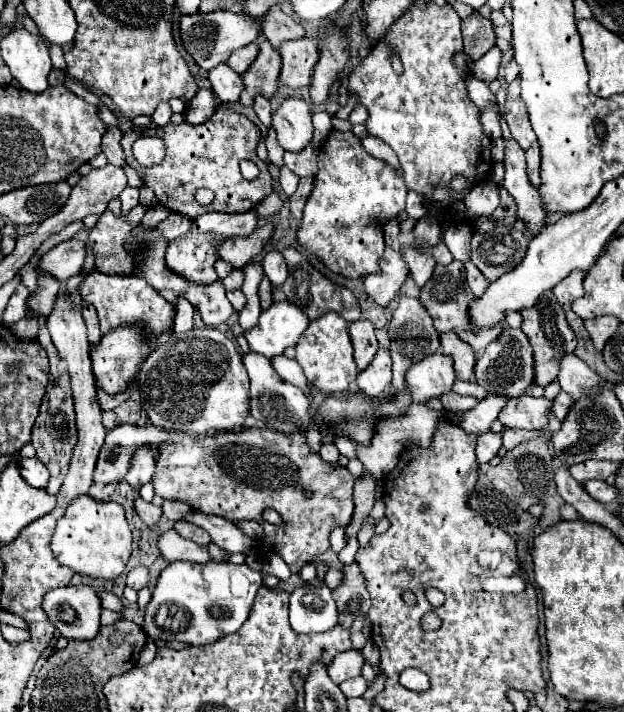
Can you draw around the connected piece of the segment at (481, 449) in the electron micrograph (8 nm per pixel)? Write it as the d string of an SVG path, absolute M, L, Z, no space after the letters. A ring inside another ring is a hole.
M485 431L479 439L477 439L477 461L479 465L489 463L493 459L493 455L497 455L497 451L501 449L501 433L493 433L493 431Z

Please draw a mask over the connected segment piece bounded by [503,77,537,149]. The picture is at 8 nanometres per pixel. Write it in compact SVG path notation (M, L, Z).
M519 77L507 87L507 103L503 105L503 117L511 129L513 139L523 149L529 149L529 145L533 145L537 141L529 115L527 115L527 107L523 103L523 99L519 97Z

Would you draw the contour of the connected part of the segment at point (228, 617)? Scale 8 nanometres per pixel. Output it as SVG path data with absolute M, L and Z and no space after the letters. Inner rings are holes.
M169 563L155 585L153 597L145 609L145 633L151 639L181 641L187 645L209 645L219 637L235 633L249 617L257 589L261 587L261 575L247 565L231 563ZM213 607L221 607L223 617L213 615Z

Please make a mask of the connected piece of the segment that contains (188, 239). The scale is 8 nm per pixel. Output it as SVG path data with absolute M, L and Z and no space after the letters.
M193 233L177 237L169 243L165 261L173 271L193 279L195 283L213 283L217 279L215 261L217 261L217 235L215 233Z

